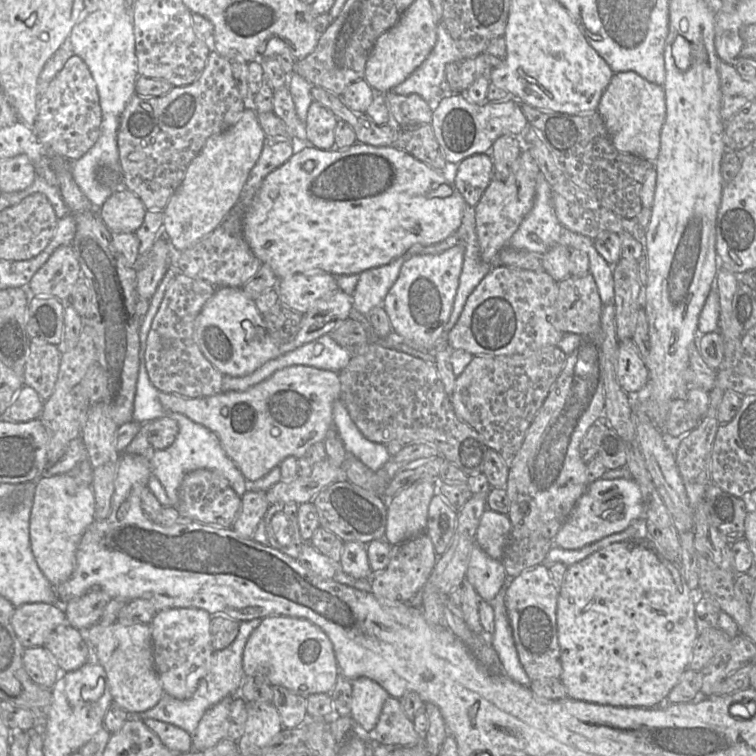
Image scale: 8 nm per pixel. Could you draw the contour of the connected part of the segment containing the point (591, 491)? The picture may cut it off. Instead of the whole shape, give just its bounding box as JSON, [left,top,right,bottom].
[554,478,644,550]

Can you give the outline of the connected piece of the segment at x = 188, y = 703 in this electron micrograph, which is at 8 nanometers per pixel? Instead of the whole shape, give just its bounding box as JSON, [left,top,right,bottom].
[128,618,261,734]

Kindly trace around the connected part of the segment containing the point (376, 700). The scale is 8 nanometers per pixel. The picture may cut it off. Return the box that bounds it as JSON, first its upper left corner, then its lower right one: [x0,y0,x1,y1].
[350,677,389,742]

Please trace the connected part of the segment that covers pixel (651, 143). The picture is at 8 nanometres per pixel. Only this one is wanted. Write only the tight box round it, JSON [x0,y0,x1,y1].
[597,71,666,162]

